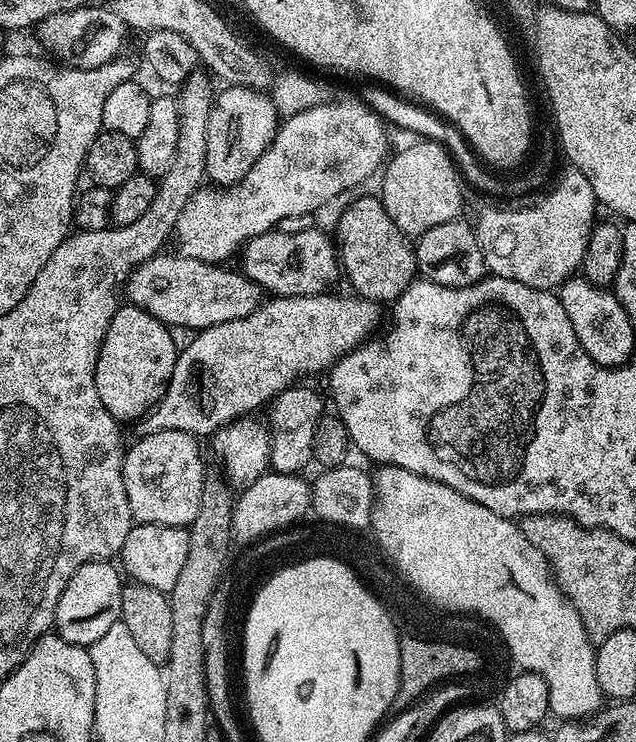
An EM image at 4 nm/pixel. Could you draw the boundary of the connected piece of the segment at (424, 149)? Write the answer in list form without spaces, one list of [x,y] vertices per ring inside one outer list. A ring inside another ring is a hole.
[[[421,138],[414,143],[417,144],[406,145],[385,163],[378,189],[386,214],[390,214],[394,226],[409,238],[434,230],[434,226],[442,226],[442,222],[457,219],[461,215],[465,192],[458,169],[443,144]]]

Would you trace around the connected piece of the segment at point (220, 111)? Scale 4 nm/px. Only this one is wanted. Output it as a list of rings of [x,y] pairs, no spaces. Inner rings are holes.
[[[228,86],[225,92],[215,97],[210,110],[210,126],[206,134],[206,170],[207,179],[216,186],[236,184],[246,176],[250,166],[262,158],[262,154],[272,145],[272,139],[276,137],[278,127],[278,113],[272,104],[271,95],[255,88],[238,88]]]

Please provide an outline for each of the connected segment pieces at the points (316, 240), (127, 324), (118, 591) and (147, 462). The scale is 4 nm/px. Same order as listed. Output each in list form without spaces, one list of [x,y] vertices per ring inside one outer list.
[[[319,226],[297,232],[273,230],[250,238],[242,249],[242,271],[250,280],[255,280],[265,293],[277,296],[319,296],[342,276],[340,258],[331,235]]]
[[[135,306],[117,308],[96,359],[96,385],[102,406],[118,422],[139,421],[163,396],[177,351],[174,338],[170,338],[169,325]]]
[[[91,560],[83,564],[72,575],[70,582],[66,582],[66,590],[62,590],[62,598],[58,598],[58,610],[54,625],[56,635],[71,644],[90,646],[94,642],[98,642],[98,638],[102,638],[102,634],[106,634],[106,630],[110,630],[110,626],[114,626],[120,620],[122,590],[125,585],[125,581],[120,580],[120,576],[122,577],[121,569],[115,563],[107,560]]]
[[[158,430],[149,436],[141,435],[136,445],[124,454],[122,478],[126,486],[126,498],[130,502],[130,514],[136,524],[157,524],[188,528],[198,515],[202,503],[202,490],[206,477],[204,456],[200,453],[201,441],[182,430]]]

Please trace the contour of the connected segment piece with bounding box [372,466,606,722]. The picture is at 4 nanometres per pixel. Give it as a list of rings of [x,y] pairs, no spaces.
[[[380,466],[375,471],[372,480],[381,497],[376,510],[376,531],[384,547],[399,561],[400,568],[411,580],[443,604],[474,608],[496,621],[512,645],[516,659],[520,660],[520,670],[543,678],[549,694],[548,711],[553,717],[561,716],[561,721],[576,722],[601,711],[606,697],[601,694],[594,674],[594,642],[589,639],[578,610],[574,610],[556,583],[548,559],[521,532],[519,523],[494,514],[494,510],[486,510],[486,506],[428,476],[391,466]]]

